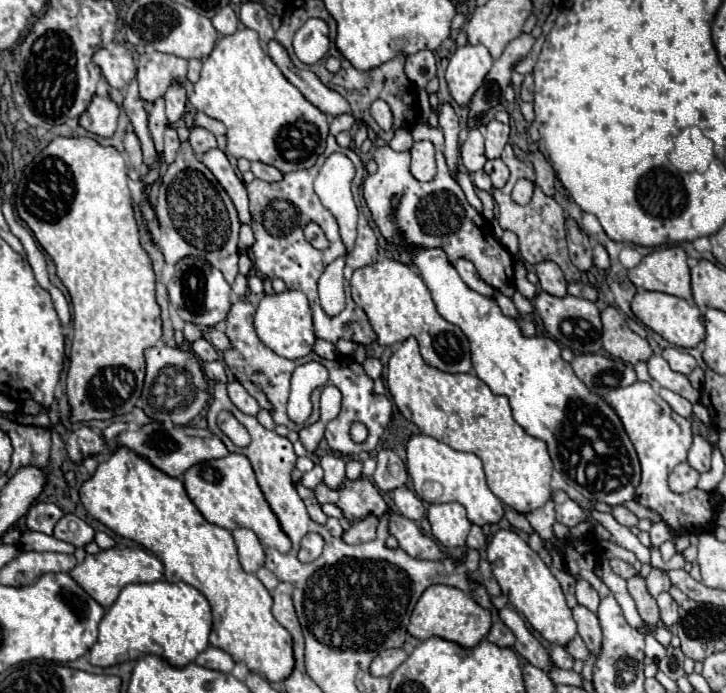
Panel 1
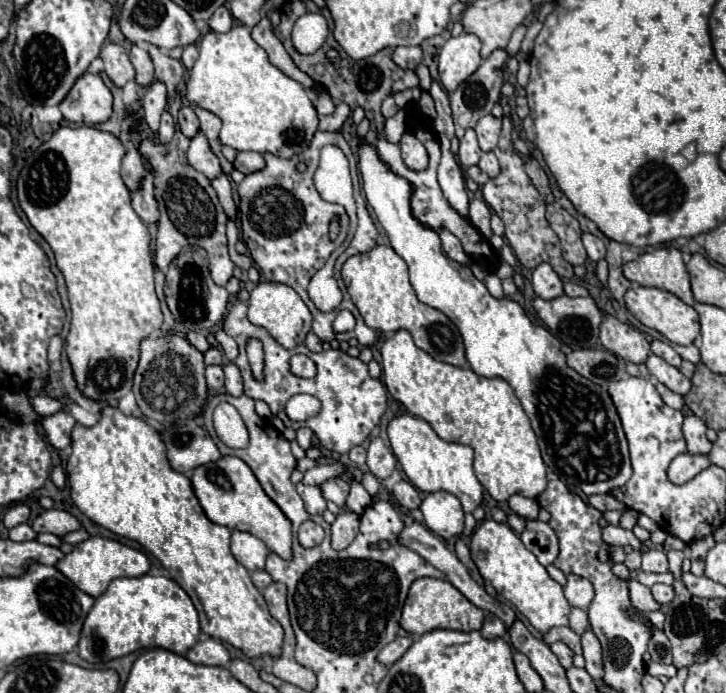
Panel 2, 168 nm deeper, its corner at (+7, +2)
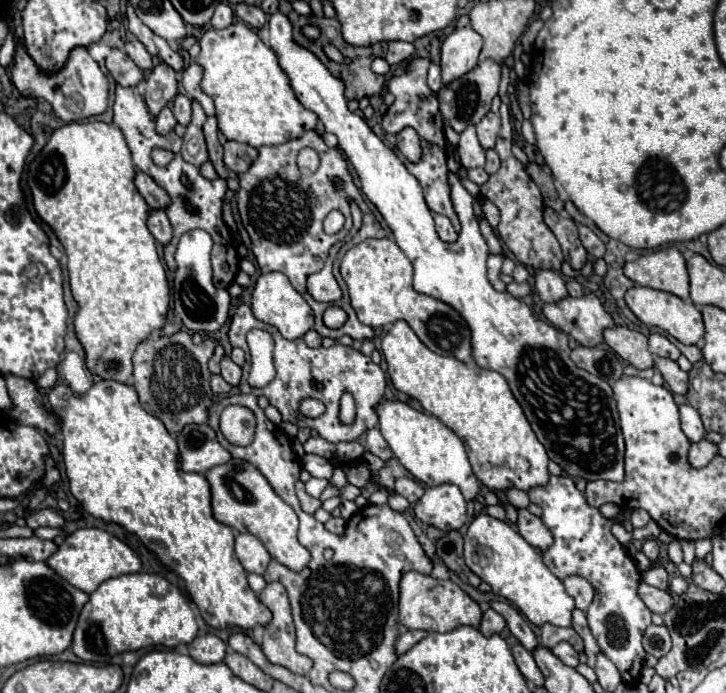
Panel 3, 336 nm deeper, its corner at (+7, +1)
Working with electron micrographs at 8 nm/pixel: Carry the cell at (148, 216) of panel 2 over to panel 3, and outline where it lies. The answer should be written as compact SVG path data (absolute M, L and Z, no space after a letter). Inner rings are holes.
M148 209L148 229L162 245L166 245L172 239L170 221L162 209Z

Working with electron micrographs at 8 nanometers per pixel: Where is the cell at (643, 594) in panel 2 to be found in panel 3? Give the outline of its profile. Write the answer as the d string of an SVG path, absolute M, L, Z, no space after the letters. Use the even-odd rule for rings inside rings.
M640 583L638 587L638 597L644 601L644 605L652 611L652 613L658 613L658 615L664 615L672 605L672 595L662 591L662 589L654 589L646 583Z

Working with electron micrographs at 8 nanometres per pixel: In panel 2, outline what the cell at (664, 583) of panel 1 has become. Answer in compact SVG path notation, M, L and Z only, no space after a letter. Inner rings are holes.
M650 548L648 552L642 554L642 566L640 570L644 572L668 572L668 560L666 560L666 552L664 550L656 550Z

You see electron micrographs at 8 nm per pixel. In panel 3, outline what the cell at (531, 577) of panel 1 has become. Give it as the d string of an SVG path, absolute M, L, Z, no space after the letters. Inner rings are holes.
M488 513L476 515L464 537L464 561L498 597L510 601L522 615L526 615L532 625L542 627L552 623L570 627L574 599L566 593L562 581L544 565L542 555L530 547L510 523L494 519Z

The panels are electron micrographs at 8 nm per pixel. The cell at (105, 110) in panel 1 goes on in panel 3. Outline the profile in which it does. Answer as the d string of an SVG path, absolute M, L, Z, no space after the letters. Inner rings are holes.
M20 43L16 57L14 57L12 81L22 95L46 99L52 105L54 113L66 123L76 123L76 121L82 121L82 119L88 119L94 115L102 115L108 107L108 79L100 71L98 63L90 57L90 53L82 47L78 47L70 53L68 63L62 71L58 71L54 75L44 75L38 71L38 67L34 65L34 61L28 57L28 53L24 51L24 47Z

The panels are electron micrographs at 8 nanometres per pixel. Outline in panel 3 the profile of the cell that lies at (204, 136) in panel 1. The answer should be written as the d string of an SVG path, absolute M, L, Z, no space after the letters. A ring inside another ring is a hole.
M176 95L172 111L174 111L176 121L186 127L190 123L190 117L192 117L192 101L186 95Z

